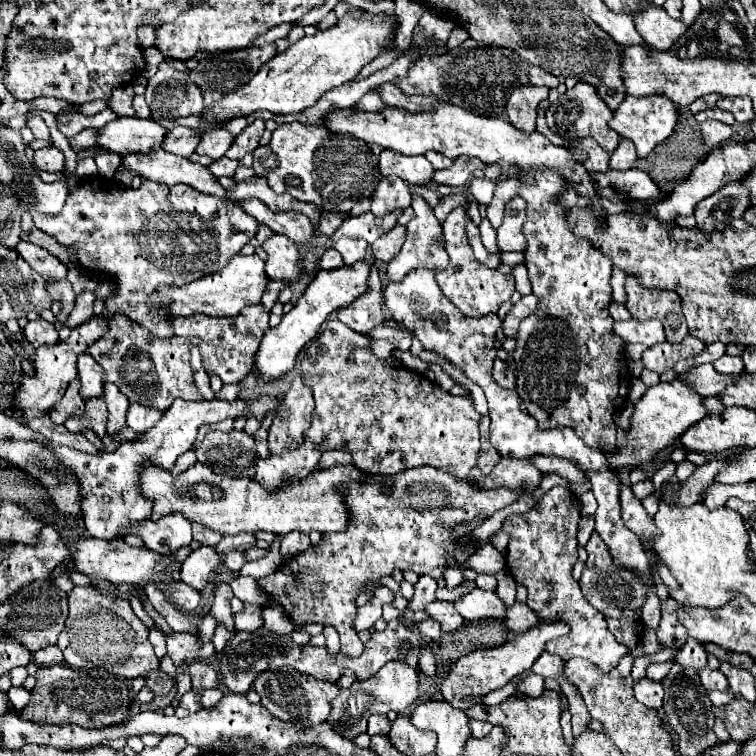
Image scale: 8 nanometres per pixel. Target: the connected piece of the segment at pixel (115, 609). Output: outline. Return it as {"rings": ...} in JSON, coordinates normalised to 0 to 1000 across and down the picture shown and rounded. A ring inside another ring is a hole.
{"rings":[[[98,776],[90,784],[90,800],[93,800],[93,813],[90,813],[87,829],[79,837],[74,853],[82,858],[85,877],[93,885],[138,885],[143,890],[151,890],[159,898],[180,898],[180,896],[188,896],[188,893],[209,885],[212,874],[206,872],[204,858],[196,848],[196,832],[177,813],[177,808],[172,803],[172,795],[140,790],[124,776]]]}

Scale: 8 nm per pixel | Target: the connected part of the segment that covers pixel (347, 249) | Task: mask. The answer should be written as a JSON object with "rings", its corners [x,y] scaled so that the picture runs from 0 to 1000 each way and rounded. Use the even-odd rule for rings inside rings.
{"rings":[[[452,313],[452,316],[442,319],[442,324],[444,324],[444,329],[452,335],[455,351],[468,351],[468,348],[484,343],[484,319]]]}

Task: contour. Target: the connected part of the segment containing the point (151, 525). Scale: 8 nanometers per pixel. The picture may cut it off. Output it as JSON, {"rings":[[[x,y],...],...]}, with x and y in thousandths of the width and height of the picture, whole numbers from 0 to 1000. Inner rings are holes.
{"rings":[[[241,679],[220,681],[209,689],[196,687],[188,692],[175,692],[169,702],[185,708],[190,713],[190,721],[212,734],[230,731],[238,724],[249,724],[254,718],[251,689]]]}

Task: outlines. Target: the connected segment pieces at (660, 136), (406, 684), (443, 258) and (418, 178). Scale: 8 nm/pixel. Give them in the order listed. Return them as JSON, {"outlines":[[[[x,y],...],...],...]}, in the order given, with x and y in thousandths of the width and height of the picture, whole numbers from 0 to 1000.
{"outlines":[[[[857,126],[857,128],[828,128],[823,139],[812,147],[812,155],[804,163],[804,168],[815,173],[820,181],[833,184],[841,192],[844,210],[852,210],[862,202],[868,192],[878,189],[889,179],[894,160],[897,160],[894,142],[881,126]]],[[[529,874],[511,877],[495,896],[489,896],[484,901],[468,901],[466,909],[455,911],[444,925],[437,927],[439,940],[437,940],[434,956],[442,962],[444,970],[468,980],[474,970],[484,967],[489,946],[513,943],[513,940],[521,940],[521,943],[537,940],[553,925],[553,898],[556,898],[556,893],[545,882],[540,882]]],[[[545,258],[545,276],[548,276],[548,290],[537,298],[537,303],[540,303],[537,321],[524,335],[524,340],[513,348],[513,356],[511,356],[511,366],[516,372],[534,369],[534,361],[542,361],[553,351],[563,351],[566,356],[590,356],[590,348],[593,348],[590,332],[585,329],[585,324],[577,321],[577,316],[585,313],[585,300],[582,300],[582,295],[574,287],[574,276],[553,258]]],[[[508,197],[503,202],[500,221],[508,234],[526,231],[542,245],[561,245],[571,237],[571,229],[574,229],[571,218],[566,218],[566,210],[561,205],[542,208],[542,205],[516,200],[516,197]]]]}

